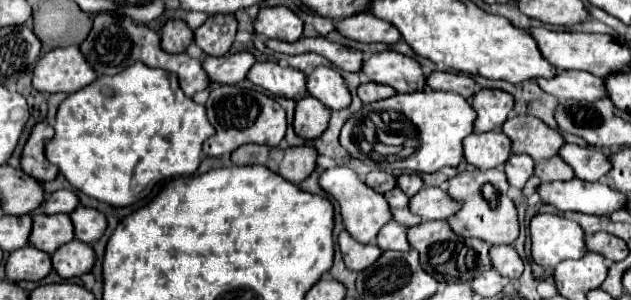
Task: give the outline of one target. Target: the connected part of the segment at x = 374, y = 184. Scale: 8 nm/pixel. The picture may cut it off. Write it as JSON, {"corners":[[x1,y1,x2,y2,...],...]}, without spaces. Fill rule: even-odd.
{"corners":[[372,171,372,173,368,173,368,177,366,177,366,185,372,187,376,193,386,193,386,191,394,189,396,183,398,183,398,181,396,181,396,175,386,173,386,171]]}

